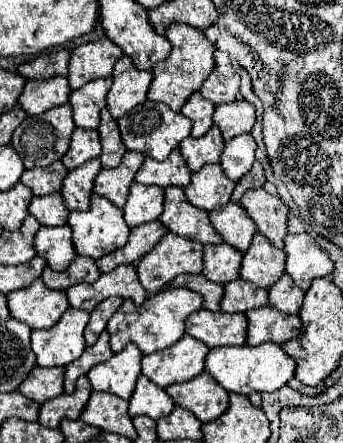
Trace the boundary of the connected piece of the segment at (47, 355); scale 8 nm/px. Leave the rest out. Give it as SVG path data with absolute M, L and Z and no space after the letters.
M70 307L62 319L44 331L32 331L32 351L36 353L40 367L68 365L76 361L86 349L84 327L88 323L88 313Z

